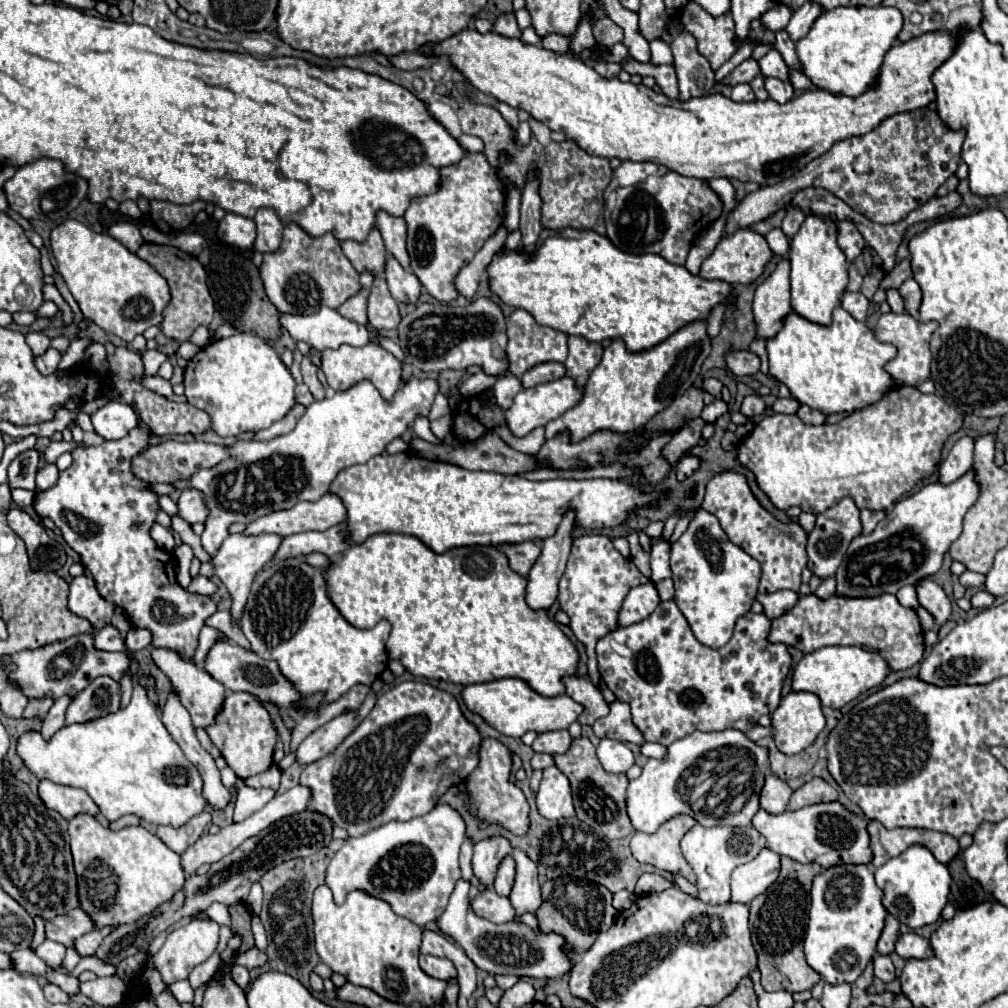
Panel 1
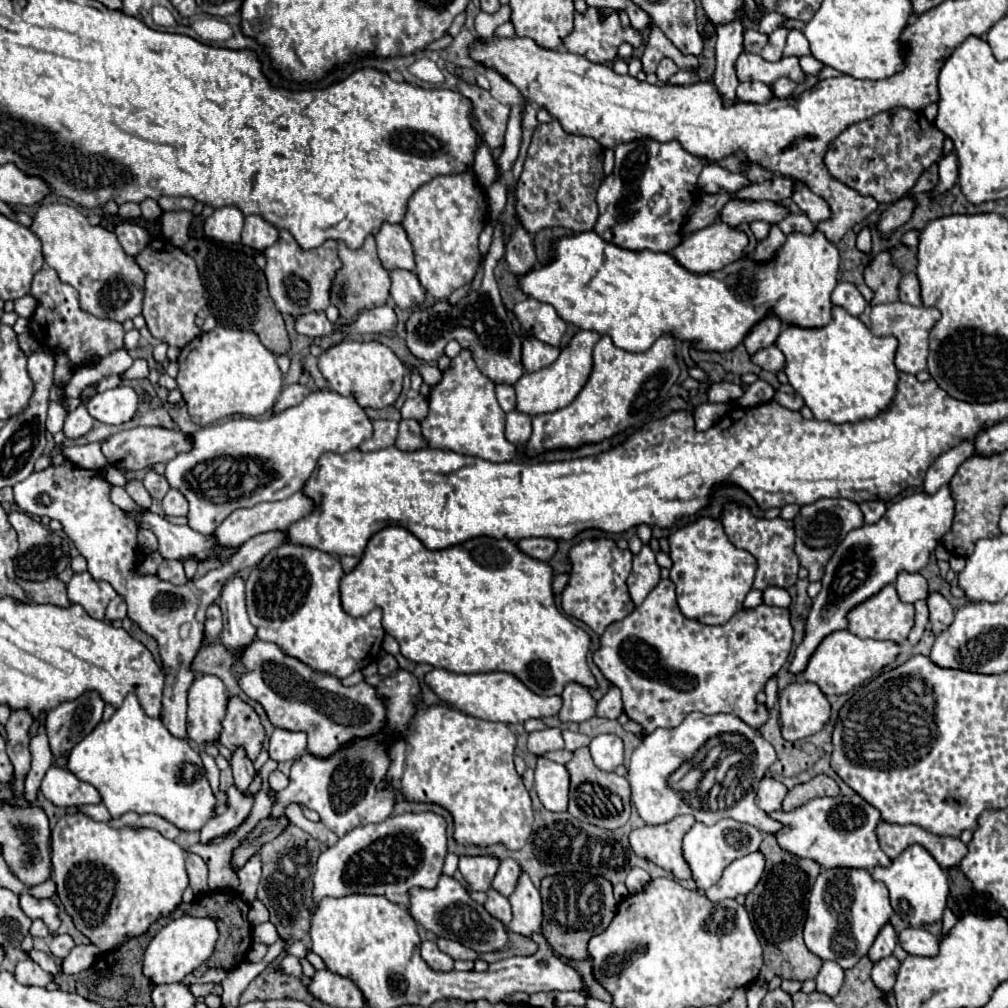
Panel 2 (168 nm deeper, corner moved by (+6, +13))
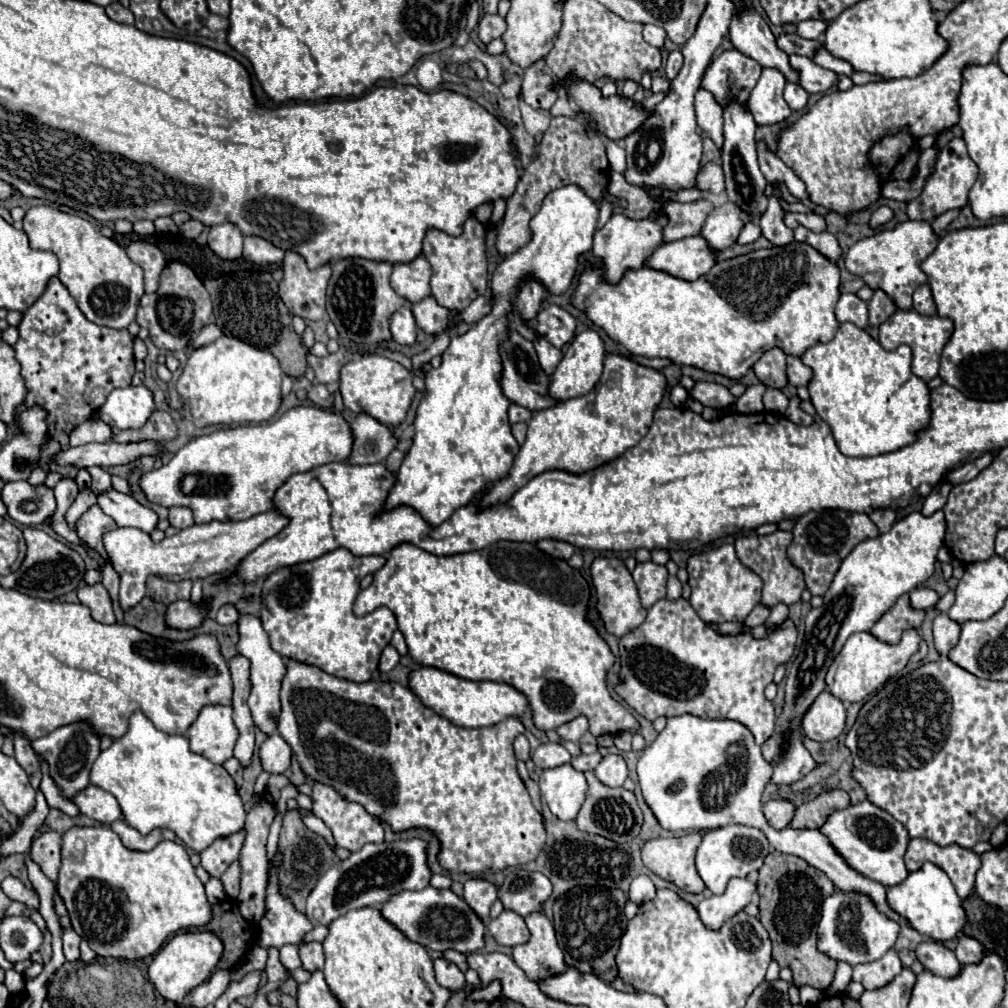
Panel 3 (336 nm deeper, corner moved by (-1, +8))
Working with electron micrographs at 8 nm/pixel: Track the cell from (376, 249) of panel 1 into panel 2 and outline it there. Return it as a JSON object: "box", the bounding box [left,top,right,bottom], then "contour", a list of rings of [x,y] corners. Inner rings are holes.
{"box":[331,235,389,321],"contour":[[[367,235],[363,247],[359,249],[349,249],[345,243],[339,243],[339,259],[343,267],[337,271],[337,277],[331,287],[331,303],[339,309],[339,313],[347,319],[353,321],[359,309],[371,309],[377,305],[383,305],[389,299],[389,271],[383,267],[377,247],[375,247],[375,237]]]}

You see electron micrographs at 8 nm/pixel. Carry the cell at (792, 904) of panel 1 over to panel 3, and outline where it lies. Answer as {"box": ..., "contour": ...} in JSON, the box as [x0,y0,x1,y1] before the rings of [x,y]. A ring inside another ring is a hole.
{"box":[758,852,836,990],"contour":[[[772,852],[766,856],[764,866],[758,872],[758,894],[760,894],[760,922],[768,930],[772,940],[772,956],[778,960],[782,968],[790,968],[794,976],[794,986],[812,986],[818,990],[826,990],[836,972],[836,960],[822,954],[816,948],[816,930],[820,920],[820,908],[822,902],[836,892],[834,884],[828,880],[828,876],[816,868],[812,868],[808,862],[782,854]]]}

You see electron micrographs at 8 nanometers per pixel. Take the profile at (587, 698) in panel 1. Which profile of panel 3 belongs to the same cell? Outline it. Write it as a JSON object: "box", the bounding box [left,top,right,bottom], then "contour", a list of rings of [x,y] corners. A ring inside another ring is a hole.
{"box":[556,716,588,742],"contour":[[[578,716],[576,720],[562,724],[556,732],[560,736],[560,742],[568,742],[568,740],[578,742],[586,730],[588,730],[588,720],[584,716]]]}

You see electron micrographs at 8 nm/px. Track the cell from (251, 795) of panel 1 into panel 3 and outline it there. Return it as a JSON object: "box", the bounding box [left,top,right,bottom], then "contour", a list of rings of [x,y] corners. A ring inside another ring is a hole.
{"box":[200,830,244,878],"contour":[[[244,830],[242,832],[236,832],[228,838],[220,838],[216,840],[212,846],[208,846],[200,856],[202,856],[202,868],[214,876],[214,878],[220,878],[226,868],[238,860],[238,852],[244,844]]]}

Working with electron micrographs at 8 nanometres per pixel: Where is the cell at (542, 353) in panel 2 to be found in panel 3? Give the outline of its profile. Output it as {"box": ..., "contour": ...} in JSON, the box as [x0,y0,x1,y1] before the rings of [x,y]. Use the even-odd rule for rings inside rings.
{"box":[534,336,562,374],"contour":[[[538,336],[534,340],[534,348],[538,352],[538,358],[540,358],[540,366],[544,368],[546,374],[552,374],[558,366],[558,362],[562,360],[562,352],[558,348],[554,348],[548,340],[544,340],[542,336]]]}

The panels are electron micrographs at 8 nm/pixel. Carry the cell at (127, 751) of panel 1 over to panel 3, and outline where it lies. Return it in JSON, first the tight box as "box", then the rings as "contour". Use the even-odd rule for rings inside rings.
{"box":[90,710,246,852],"contour":[[[140,710],[130,716],[128,732],[122,738],[114,740],[108,750],[100,752],[98,760],[92,766],[90,782],[110,792],[118,800],[124,812],[124,820],[140,834],[150,834],[154,828],[168,828],[196,852],[202,852],[214,840],[232,836],[244,828],[246,810],[234,778],[222,766],[190,752],[186,736],[170,736],[160,732]]]}

